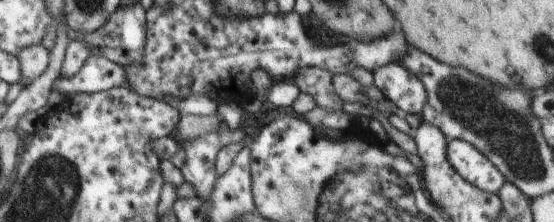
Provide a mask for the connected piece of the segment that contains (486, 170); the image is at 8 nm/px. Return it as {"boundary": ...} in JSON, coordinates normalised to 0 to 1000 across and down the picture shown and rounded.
{"boundary":[[[810,631],[807,712],[830,797],[870,860],[897,874],[913,820],[903,766],[843,635]]]}

